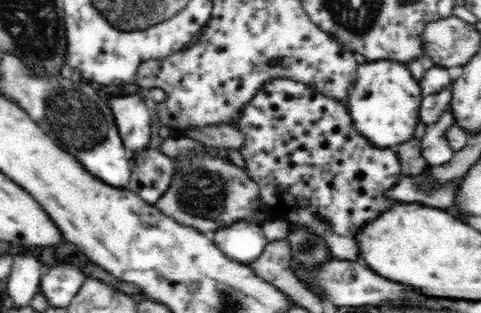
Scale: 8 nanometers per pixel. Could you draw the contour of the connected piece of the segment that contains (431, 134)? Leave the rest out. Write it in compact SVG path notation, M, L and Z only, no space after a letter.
M449 105L448 109L439 116L440 119L436 123L427 126L425 134L420 139L420 151L430 166L444 165L449 159L452 159L455 152L445 136L449 127L457 125Z

